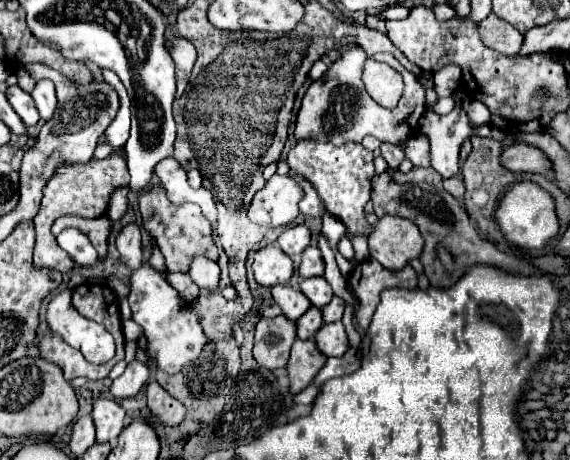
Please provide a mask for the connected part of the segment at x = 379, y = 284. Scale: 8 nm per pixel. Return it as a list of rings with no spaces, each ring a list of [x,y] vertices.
[[[366,259],[352,269],[352,273],[348,277],[348,285],[358,299],[358,303],[356,303],[358,327],[368,329],[370,319],[380,301],[380,293],[386,287],[414,289],[418,285],[418,275],[410,265],[406,265],[400,271],[390,271],[390,269],[382,267],[376,259]]]

